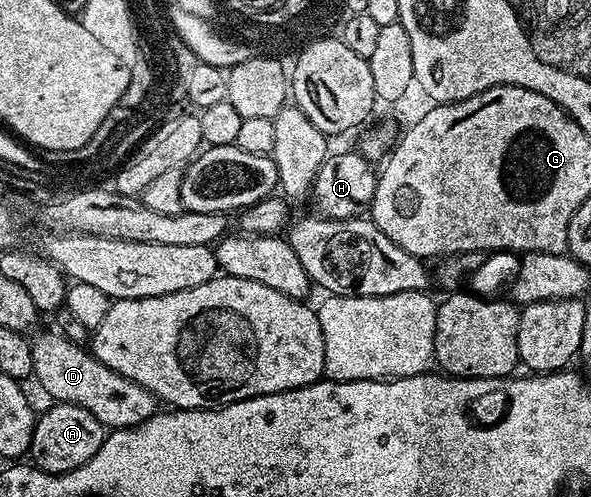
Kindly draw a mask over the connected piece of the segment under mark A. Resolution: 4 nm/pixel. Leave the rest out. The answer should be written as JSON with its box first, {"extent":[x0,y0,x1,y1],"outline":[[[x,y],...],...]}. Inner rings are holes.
{"extent":[29,402,107,474],"outline":[[[54,402],[46,411],[37,415],[34,434],[31,440],[29,457],[33,465],[47,474],[67,474],[84,465],[100,448],[106,439],[107,431],[102,422],[84,408],[67,402]]]}

